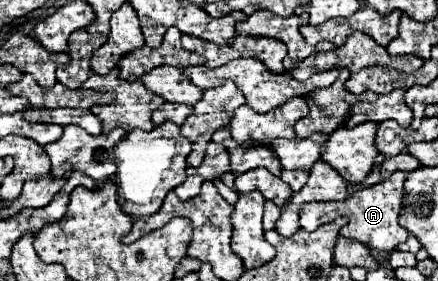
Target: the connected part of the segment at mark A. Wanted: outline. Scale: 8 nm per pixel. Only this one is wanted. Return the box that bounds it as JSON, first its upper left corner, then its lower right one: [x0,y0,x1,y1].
[300,171,408,251]

